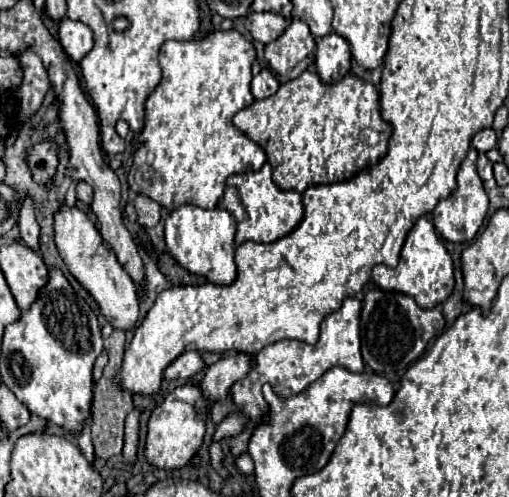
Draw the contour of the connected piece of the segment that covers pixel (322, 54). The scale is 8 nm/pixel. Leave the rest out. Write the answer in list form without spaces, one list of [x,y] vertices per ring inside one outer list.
[[[331,32],[327,36],[321,36],[317,42],[317,58],[315,66],[319,76],[327,80],[327,84],[333,84],[335,80],[341,80],[349,68],[351,68],[351,52],[349,44],[343,36]]]

